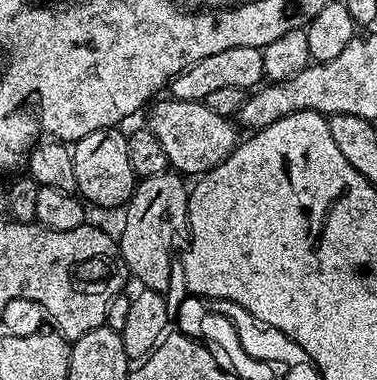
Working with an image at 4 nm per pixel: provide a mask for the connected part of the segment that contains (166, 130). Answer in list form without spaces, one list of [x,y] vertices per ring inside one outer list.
[[[159,97],[150,104],[146,115],[146,127],[153,133],[153,137],[157,137],[157,141],[161,141],[161,145],[165,145],[168,164],[184,177],[198,177],[212,171],[241,142],[240,128],[228,116],[213,113],[213,109],[209,109],[203,101],[194,103]]]

